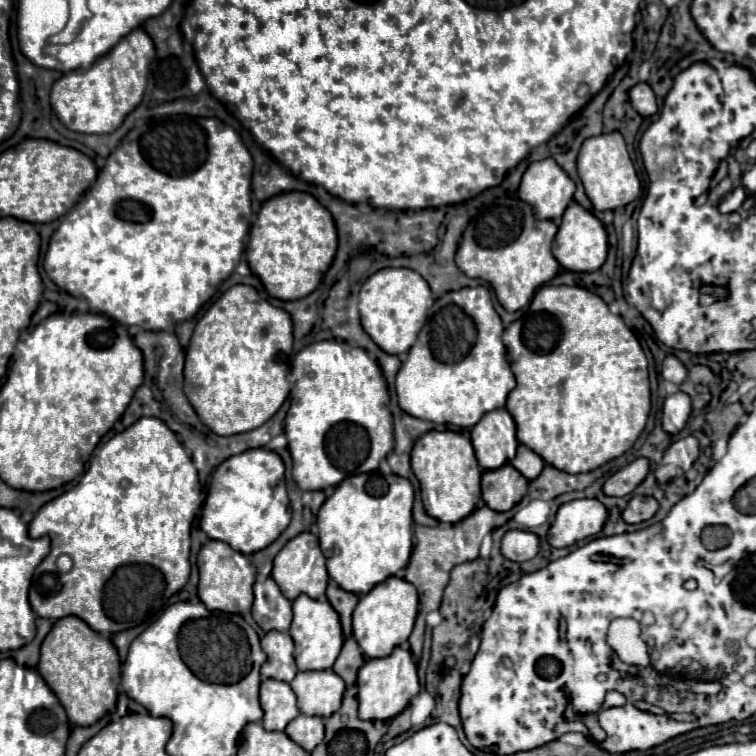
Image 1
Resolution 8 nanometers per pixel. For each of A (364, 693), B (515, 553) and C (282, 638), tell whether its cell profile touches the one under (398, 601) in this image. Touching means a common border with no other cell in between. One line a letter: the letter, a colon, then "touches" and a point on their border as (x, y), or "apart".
A: touches (387, 655)
B: apart
C: apart

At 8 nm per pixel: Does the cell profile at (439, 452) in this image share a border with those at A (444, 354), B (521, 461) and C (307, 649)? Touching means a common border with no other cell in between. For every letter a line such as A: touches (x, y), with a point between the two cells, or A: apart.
A: touches (457, 429)
B: apart
C: apart

